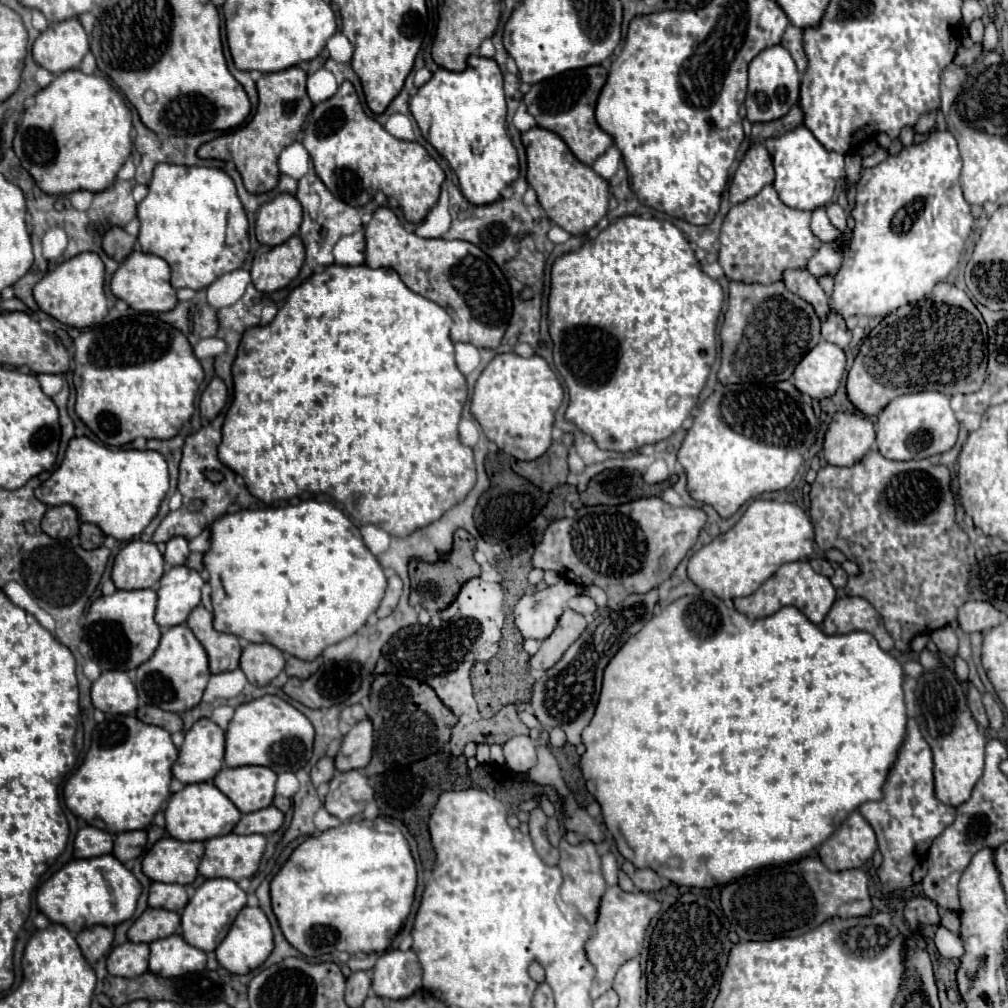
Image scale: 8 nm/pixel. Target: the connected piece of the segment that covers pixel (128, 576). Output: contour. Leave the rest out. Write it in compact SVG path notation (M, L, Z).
M132 540L116 556L112 580L120 590L156 588L164 574L164 558L154 542Z

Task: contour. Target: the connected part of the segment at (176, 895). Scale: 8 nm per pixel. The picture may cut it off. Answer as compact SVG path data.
M152 882L148 894L150 908L166 908L174 912L182 912L188 902L186 888L182 884L166 884L166 882Z

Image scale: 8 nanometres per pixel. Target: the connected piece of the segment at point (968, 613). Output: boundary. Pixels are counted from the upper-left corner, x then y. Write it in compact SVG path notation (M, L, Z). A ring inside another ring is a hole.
M968 600L958 610L958 624L966 634L990 630L990 628L998 626L1000 620L1002 620L1000 612L994 606L990 606L990 602Z

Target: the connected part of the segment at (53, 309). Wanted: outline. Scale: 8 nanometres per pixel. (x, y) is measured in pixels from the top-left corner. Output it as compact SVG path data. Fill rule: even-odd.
M82 252L62 264L58 264L52 272L48 272L36 286L34 298L38 306L60 320L62 324L88 328L100 324L108 314L108 300L104 294L104 262L96 252Z

